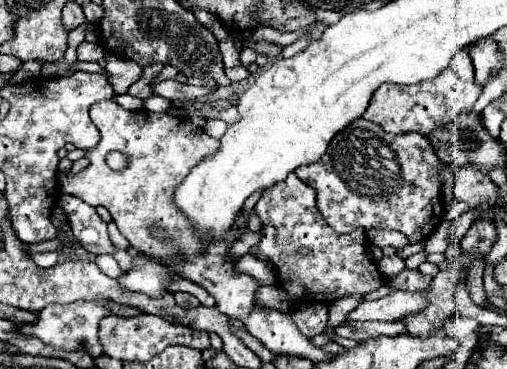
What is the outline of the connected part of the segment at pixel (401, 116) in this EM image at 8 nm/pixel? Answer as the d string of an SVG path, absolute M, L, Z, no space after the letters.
M459 50L451 62L451 66L441 72L433 80L425 80L413 86L401 86L401 84L381 84L363 118L369 122L379 124L383 130L391 134L401 132L419 132L423 136L429 136L431 130L445 126L447 122L457 122L459 114L463 110L471 110L481 94L481 88L473 80L473 62L465 50Z

